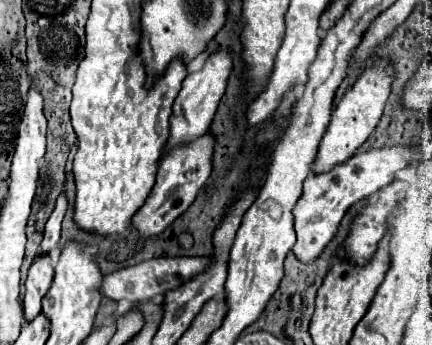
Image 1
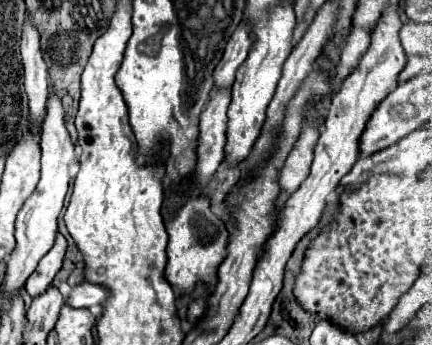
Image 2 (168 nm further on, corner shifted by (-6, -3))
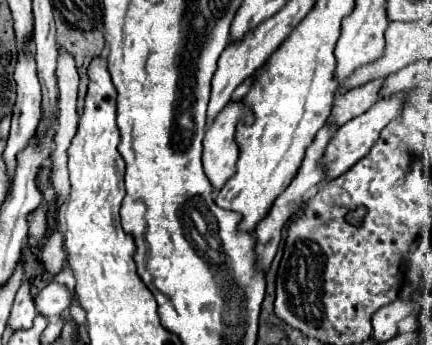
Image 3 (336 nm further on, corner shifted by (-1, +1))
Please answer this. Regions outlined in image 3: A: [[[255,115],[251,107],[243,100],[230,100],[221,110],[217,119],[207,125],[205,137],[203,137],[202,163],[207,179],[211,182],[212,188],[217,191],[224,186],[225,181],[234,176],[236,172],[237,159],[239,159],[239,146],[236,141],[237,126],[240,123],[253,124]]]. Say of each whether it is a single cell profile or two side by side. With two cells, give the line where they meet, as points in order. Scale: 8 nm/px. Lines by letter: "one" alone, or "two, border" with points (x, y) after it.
A: one

